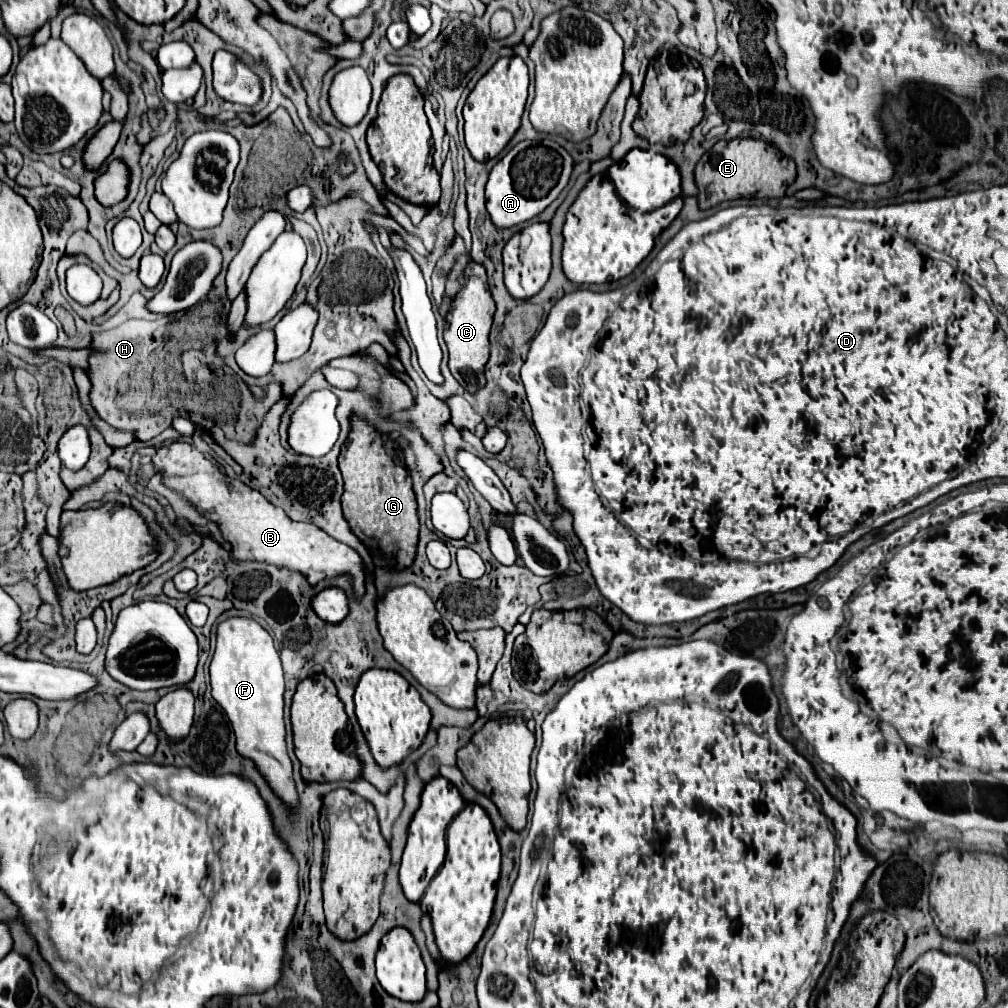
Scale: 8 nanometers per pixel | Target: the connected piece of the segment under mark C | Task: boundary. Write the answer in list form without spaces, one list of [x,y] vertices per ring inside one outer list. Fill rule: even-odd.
[[[470,262],[464,270],[464,278],[462,278],[462,290],[458,292],[458,296],[452,302],[452,308],[446,316],[446,326],[444,326],[444,340],[448,344],[448,352],[450,352],[450,372],[452,376],[460,382],[460,386],[474,394],[480,388],[484,388],[486,380],[484,380],[484,366],[490,358],[490,326],[492,326],[492,318],[494,318],[494,300],[492,294],[488,290],[488,282],[486,282],[486,270],[484,266]]]

